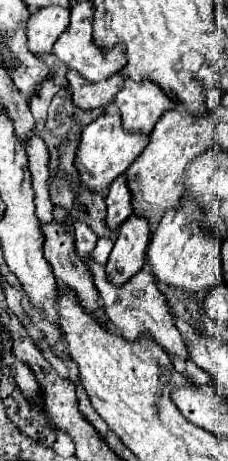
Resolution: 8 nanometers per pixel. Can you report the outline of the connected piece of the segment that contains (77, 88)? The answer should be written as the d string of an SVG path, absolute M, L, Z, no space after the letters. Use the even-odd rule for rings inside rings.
M68 71L68 83L72 93L72 103L84 111L106 107L108 103L114 101L118 91L124 87L120 75L112 75L112 79L104 83L88 83L86 79L80 79L76 71Z

